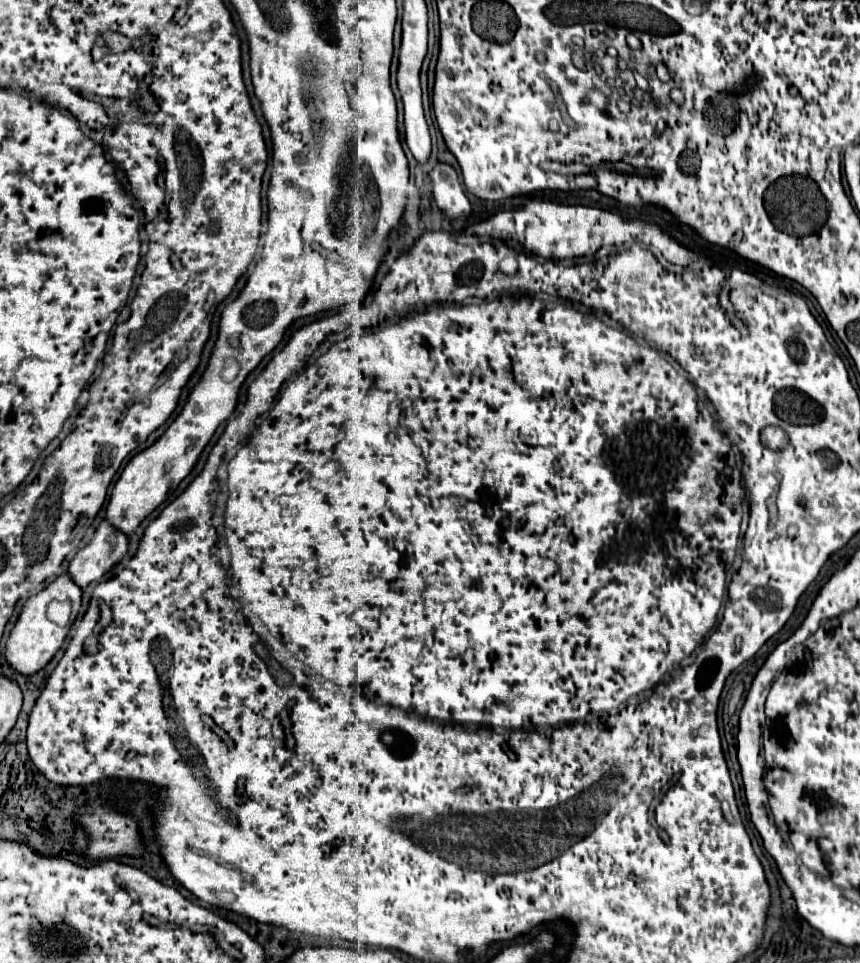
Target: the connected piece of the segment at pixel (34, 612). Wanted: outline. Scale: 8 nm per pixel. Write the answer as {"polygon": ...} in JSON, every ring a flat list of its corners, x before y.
{"polygon":[[68,573,66,575,60,575,56,581,52,581,46,589,42,589,38,595,34,595,34,597,30,597,28,601,26,601,26,605,22,607,22,613,20,613,20,617,18,617,18,621,16,621,16,625,14,625,14,629,12,629,12,633,10,633,10,637,8,637,8,641,6,641,6,661,8,661,8,665,16,671,16,673,20,673,20,675,24,675,24,677,30,677,30,675,34,675,34,673,38,673,40,669,44,669,50,661,52,661,52,657,62,649,62,643,64,643,64,639,66,639,66,635,68,635,68,629,70,627,58,627,56,623,52,623,50,619,48,619,48,615,46,615,46,609,48,609,48,603,50,601,70,601,70,605,72,605,72,617,70,617,70,623,76,619,76,615,78,615,78,611,80,611,80,603,82,603,82,591,74,585,74,583,70,583,70,577,68,577]]}

